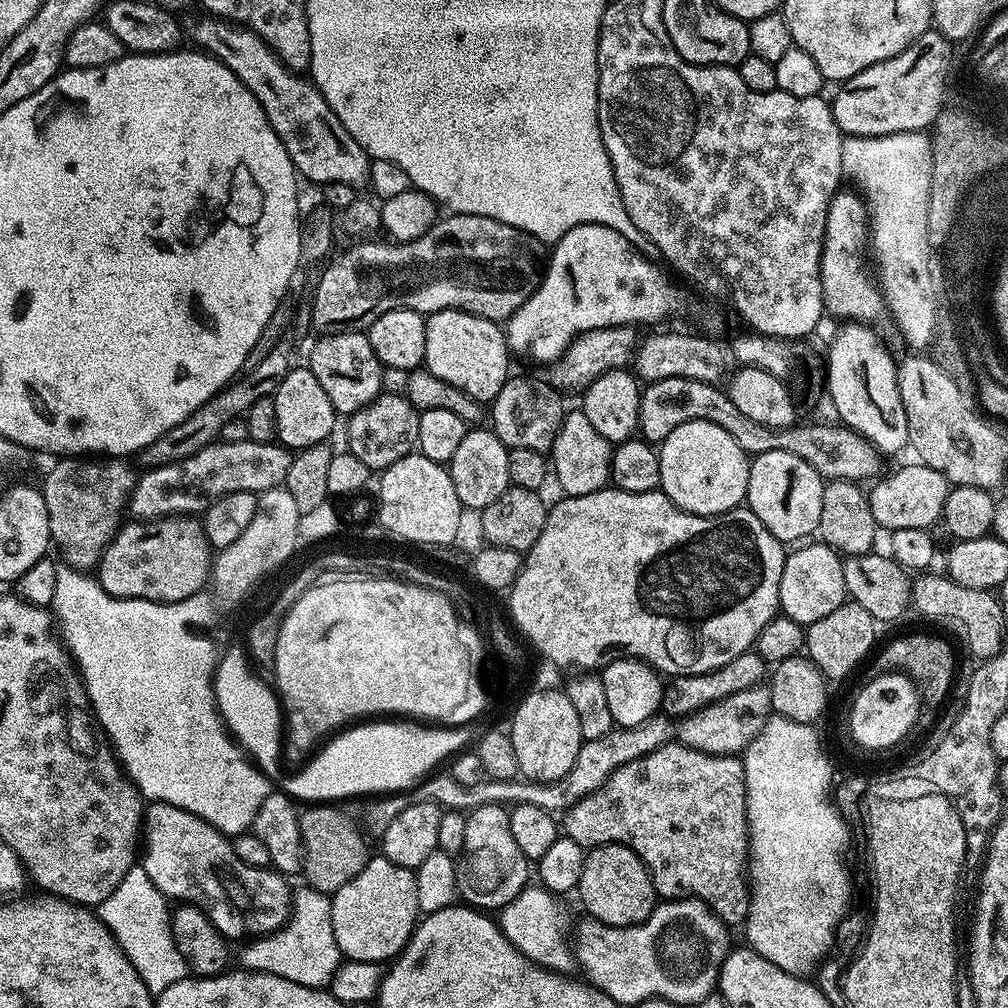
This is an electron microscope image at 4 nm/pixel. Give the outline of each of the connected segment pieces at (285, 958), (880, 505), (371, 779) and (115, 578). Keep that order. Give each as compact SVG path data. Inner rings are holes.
M307 886L291 893L290 915L280 928L244 946L240 960L247 971L278 974L278 978L311 988L327 989L331 985L332 975L342 963L340 947L334 938L331 899L325 893Z
M911 463L905 468L898 469L897 472L890 473L889 476L881 475L871 485L873 486L872 492L870 488L867 493L870 510L881 529L888 528L887 530L892 532L907 528L931 529L932 523L935 520L937 523L944 515L946 498L950 491L948 479L938 474L938 470L934 470L929 464Z
M360 722L352 726L357 728L349 727L344 730L349 732L336 734L341 736L333 735L323 745L325 748L321 747L311 757L313 760L308 768L282 784L283 791L297 801L308 800L304 802L340 802L343 796L364 796L367 792L400 794L408 790L404 788L411 789L417 782L423 781L439 760L447 761L467 745L464 743L468 739L473 739L468 726L425 726L420 722L372 723L376 722Z
M181 514L161 516L155 520L136 518L131 522L133 524L125 523L116 533L98 565L99 582L111 596L119 596L121 600L157 600L159 604L169 604L190 598L195 592L205 591L210 580L214 549L208 543L204 525L199 519Z

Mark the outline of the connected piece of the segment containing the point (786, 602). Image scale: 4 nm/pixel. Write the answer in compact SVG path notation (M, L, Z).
M804 542L787 553L782 566L782 582L778 586L780 595L779 611L794 622L805 626L826 618L833 610L838 610L846 602L846 578L844 577L844 560L841 553L835 552L829 544Z

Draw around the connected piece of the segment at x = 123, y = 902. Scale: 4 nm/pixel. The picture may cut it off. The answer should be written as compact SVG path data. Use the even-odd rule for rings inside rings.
M134 866L126 878L114 886L114 894L110 894L110 898L98 906L100 921L112 931L118 946L153 994L165 992L174 986L174 982L182 982L190 976L186 958L174 942L168 904L169 901L160 893L158 886L150 882L150 874L146 874L144 867Z

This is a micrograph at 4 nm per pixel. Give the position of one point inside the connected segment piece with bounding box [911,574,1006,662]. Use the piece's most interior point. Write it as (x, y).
(977, 612)

